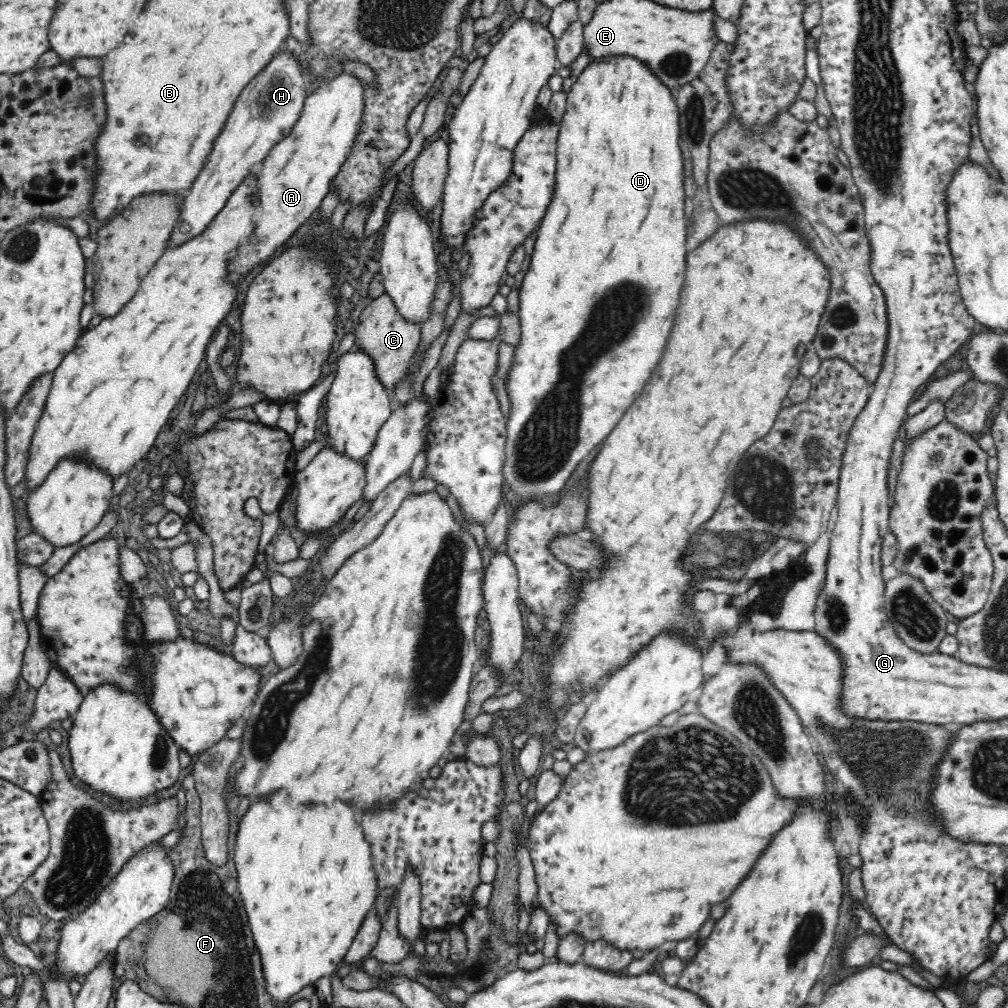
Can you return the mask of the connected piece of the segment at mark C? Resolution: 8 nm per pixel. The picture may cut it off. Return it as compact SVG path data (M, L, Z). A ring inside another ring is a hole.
M385 292L380 298L372 299L363 309L353 332L355 348L368 353L368 357L375 364L375 374L386 392L395 392L397 384L407 377L413 366L414 354L421 344L421 326L400 317L397 306L393 306L393 301Z

